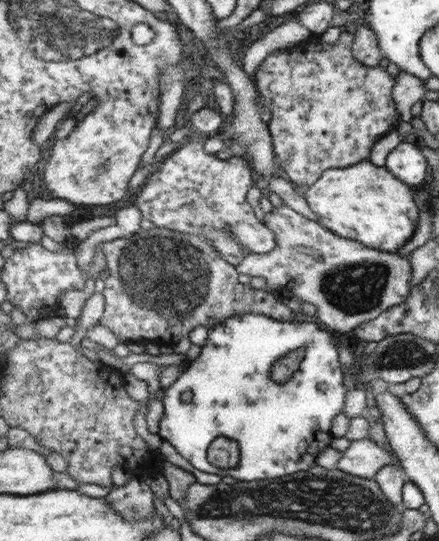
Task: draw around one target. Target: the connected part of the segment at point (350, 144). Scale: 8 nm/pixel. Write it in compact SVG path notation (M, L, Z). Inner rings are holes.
M341 32L334 44L326 44L319 37L316 34L314 34L314 37L311 37L310 34L305 41L295 44L292 48L280 49L279 51L267 54L267 57L257 66L256 71L253 73L256 90L258 95L262 97L261 104L264 108L268 108L268 112L270 112L267 131L273 140L272 152L275 152L275 160L279 162L280 168L283 170L285 178L288 181L305 188L310 187L312 183L316 182L319 176L326 170L346 168L352 166L352 164L364 162L368 159L372 144L382 137L382 134L392 131L394 126L396 126L396 122L398 122L396 106L394 106L391 96L394 79L386 71L384 63L369 67L355 60L351 51L353 34Z

